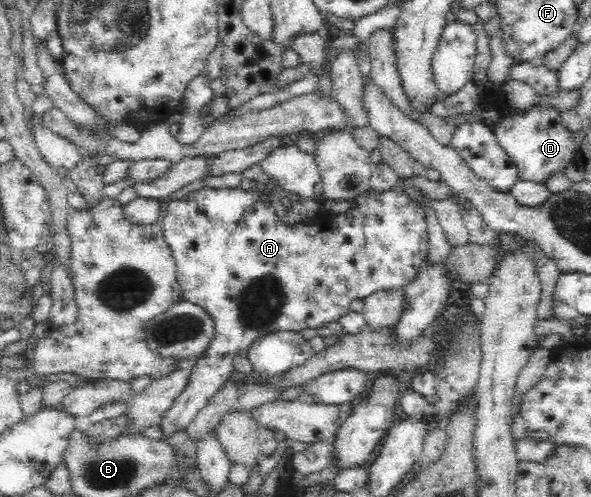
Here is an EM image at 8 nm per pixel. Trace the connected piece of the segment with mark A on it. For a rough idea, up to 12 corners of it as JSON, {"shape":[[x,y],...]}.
{"shape":[[213,188],[160,219],[216,334],[160,420],[185,429],[268,332],[339,321],[427,260],[425,211],[370,188],[287,225]]}

